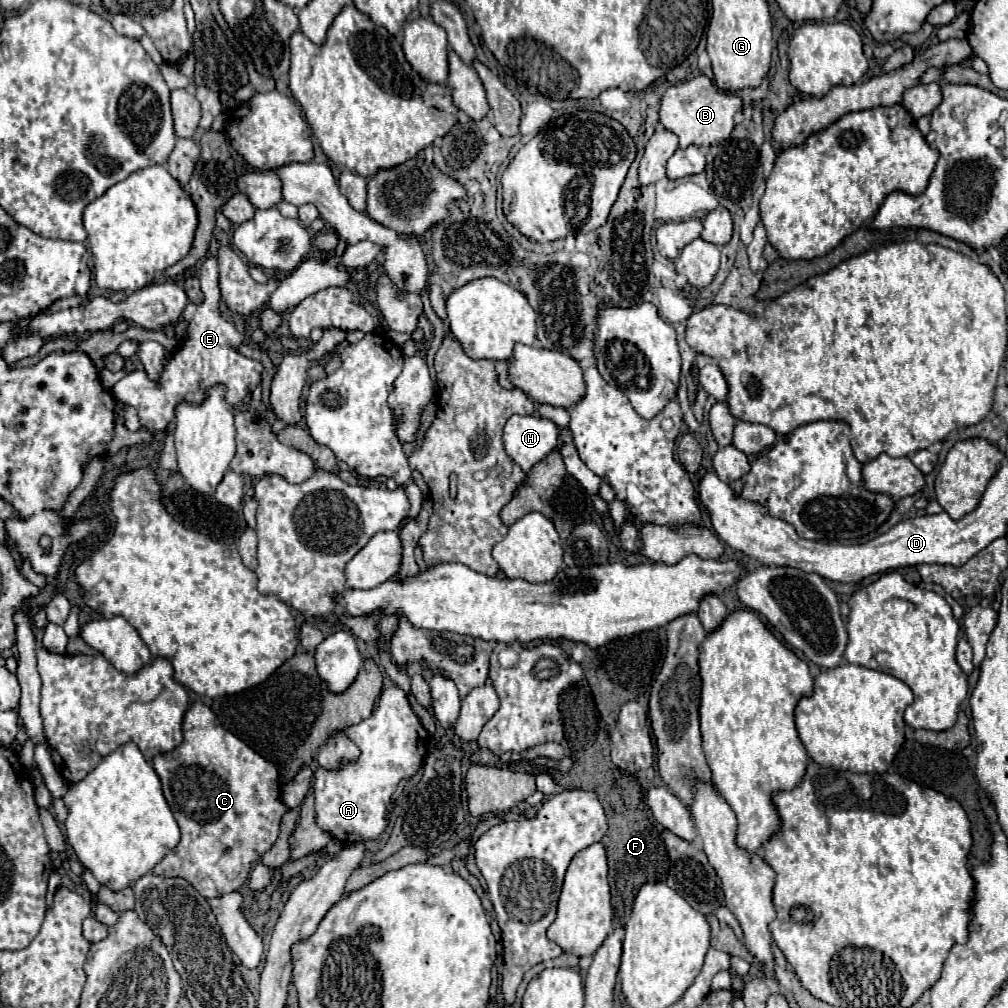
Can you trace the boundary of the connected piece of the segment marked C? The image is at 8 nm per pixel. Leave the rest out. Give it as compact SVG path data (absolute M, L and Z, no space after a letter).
M201 702L191 704L185 714L183 744L173 752L155 756L153 768L161 778L165 800L169 802L171 812L181 828L181 842L153 868L153 874L185 878L205 898L239 890L247 882L253 864L279 836L279 822L287 806L279 798L281 792L277 768L251 750L243 740L225 730L217 716Z

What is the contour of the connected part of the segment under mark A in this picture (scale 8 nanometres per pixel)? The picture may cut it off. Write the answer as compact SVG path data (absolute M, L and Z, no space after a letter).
M399 686L383 690L373 714L357 726L351 726L349 736L361 750L359 760L343 764L341 770L319 768L313 784L317 824L343 844L373 840L385 830L393 792L403 778L411 778L423 766L429 744L427 730Z

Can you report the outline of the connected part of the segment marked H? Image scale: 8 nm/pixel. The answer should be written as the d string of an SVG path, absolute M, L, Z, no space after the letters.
M511 416L503 430L503 446L507 456L529 472L553 448L557 448L559 430L551 420L541 416Z

